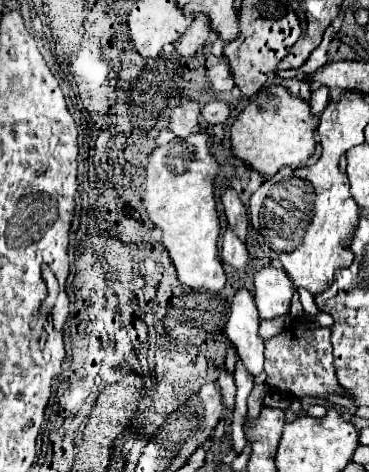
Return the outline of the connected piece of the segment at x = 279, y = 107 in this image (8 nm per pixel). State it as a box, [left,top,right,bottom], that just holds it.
[230,86,320,178]

